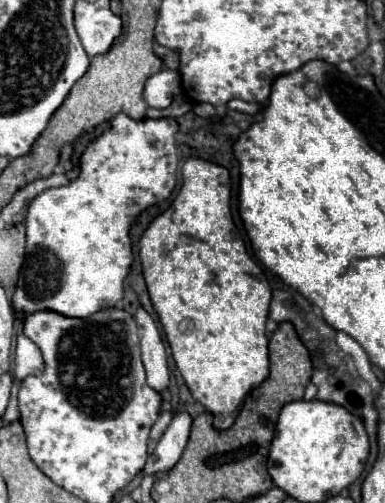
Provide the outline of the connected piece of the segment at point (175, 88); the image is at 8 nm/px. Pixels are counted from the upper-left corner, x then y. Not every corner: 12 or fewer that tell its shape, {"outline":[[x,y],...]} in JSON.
{"outline":[[161,69],[147,79],[143,99],[165,109],[181,93],[179,71]]}

